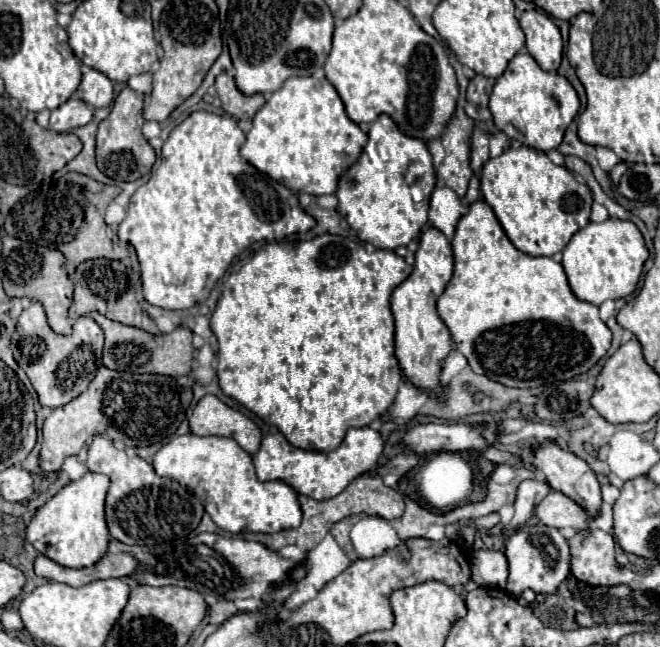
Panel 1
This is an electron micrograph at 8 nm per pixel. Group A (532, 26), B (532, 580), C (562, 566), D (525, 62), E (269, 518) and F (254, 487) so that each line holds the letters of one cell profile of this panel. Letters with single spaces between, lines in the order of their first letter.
A
B C
D
E F

